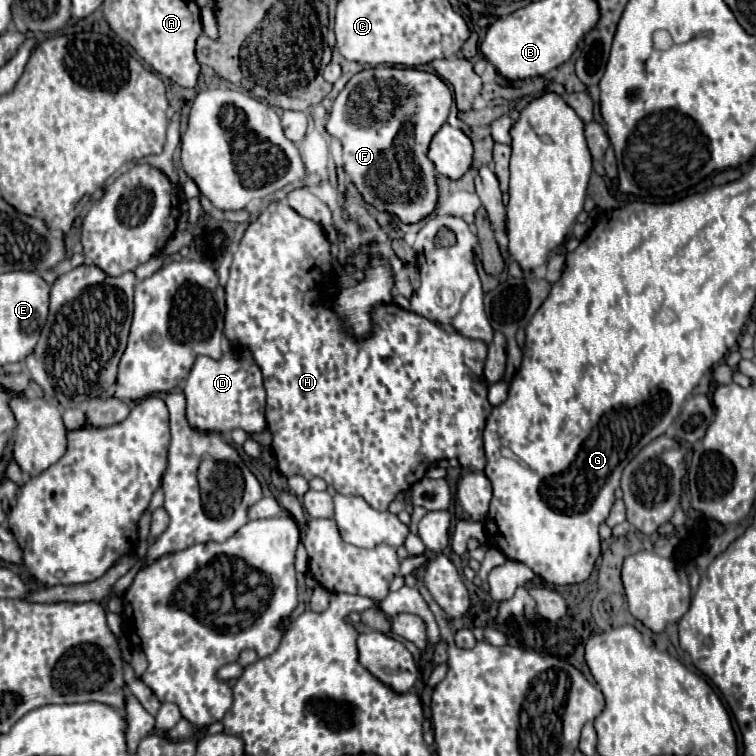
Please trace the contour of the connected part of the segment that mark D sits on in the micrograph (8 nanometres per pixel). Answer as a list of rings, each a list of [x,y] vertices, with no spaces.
[[[232,346],[220,360],[198,356],[190,376],[184,384],[186,416],[194,428],[226,434],[234,428],[242,428],[248,434],[258,434],[266,428],[266,390],[262,372],[248,348]]]

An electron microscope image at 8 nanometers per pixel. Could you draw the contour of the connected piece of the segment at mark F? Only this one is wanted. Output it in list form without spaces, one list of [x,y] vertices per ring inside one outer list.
[[[376,66],[358,72],[350,78],[346,88],[334,100],[326,130],[336,136],[344,146],[344,170],[352,184],[376,210],[396,214],[402,222],[412,224],[428,216],[436,208],[438,188],[434,178],[434,164],[426,158],[432,136],[446,122],[452,104],[452,92],[448,84],[430,72],[414,68]]]

